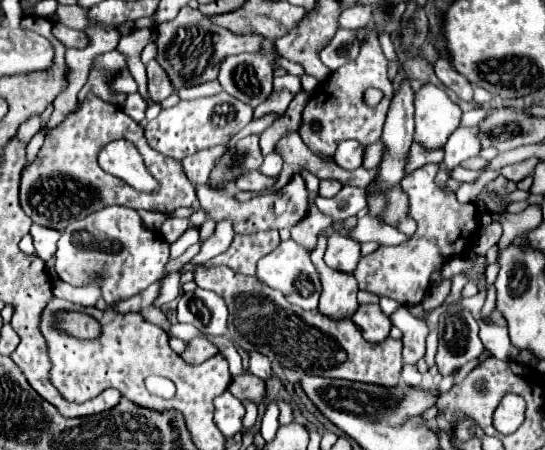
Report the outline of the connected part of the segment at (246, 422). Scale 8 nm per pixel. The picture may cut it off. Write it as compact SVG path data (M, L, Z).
M243 401L242 404L244 405L246 410L242 424L243 424L243 428L245 430L248 430L251 429L257 421L258 409L254 403L249 401Z

